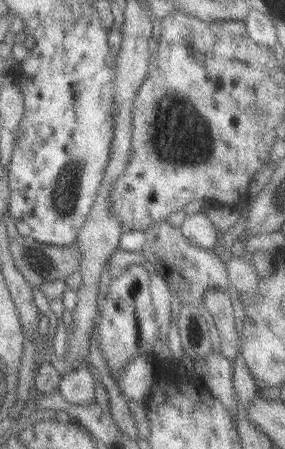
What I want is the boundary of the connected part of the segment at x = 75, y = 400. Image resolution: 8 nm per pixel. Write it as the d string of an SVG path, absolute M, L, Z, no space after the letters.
M84 362L79 367L62 374L57 385L61 398L72 405L95 403L93 378L97 377L93 367Z

